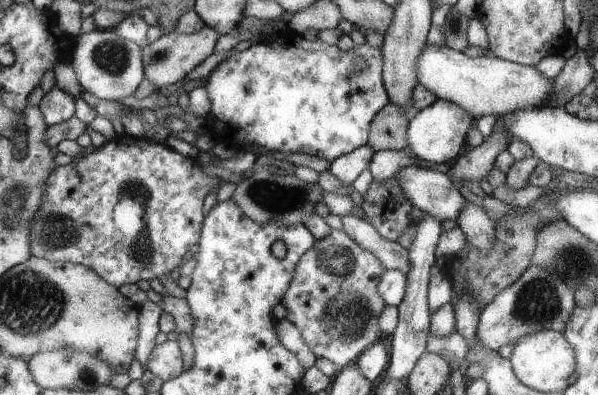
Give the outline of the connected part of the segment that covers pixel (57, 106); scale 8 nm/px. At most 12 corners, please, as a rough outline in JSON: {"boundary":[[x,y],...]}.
{"boundary":[[56,86],[39,105],[49,126],[76,114],[76,99]]}

